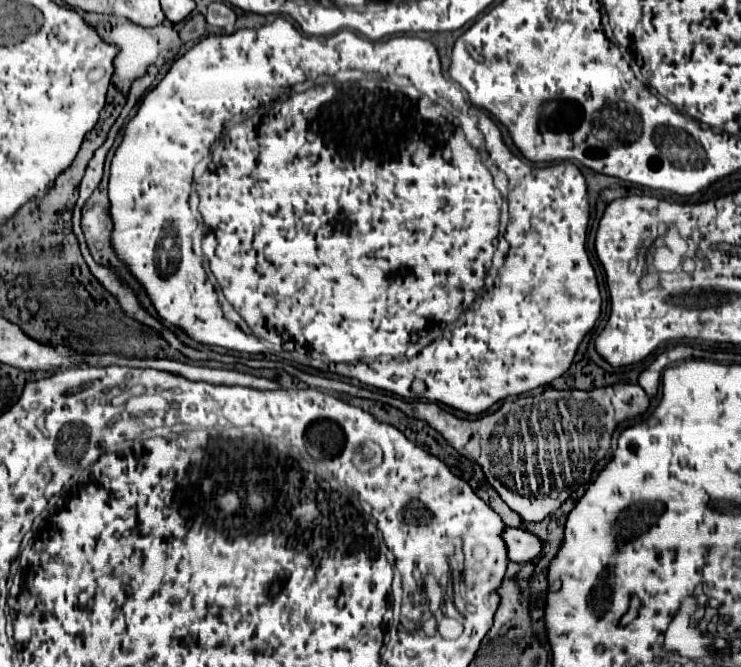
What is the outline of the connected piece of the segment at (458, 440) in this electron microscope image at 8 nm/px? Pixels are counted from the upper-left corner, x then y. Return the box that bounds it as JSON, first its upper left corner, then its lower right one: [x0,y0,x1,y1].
[383,384,649,522]

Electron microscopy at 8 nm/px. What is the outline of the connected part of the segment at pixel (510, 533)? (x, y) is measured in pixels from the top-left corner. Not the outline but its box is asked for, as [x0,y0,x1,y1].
[505,528,541,562]

